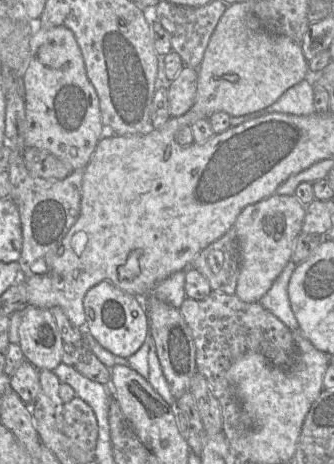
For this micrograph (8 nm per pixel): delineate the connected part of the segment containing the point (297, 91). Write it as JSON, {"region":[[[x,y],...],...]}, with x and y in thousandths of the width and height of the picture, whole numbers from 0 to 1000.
{"region":[[[901,175],[862,192],[814,226],[731,250],[692,252],[689,267],[692,272],[713,272],[737,261],[811,244],[853,244],[886,250],[919,250],[943,244],[937,183],[928,177]]]}

